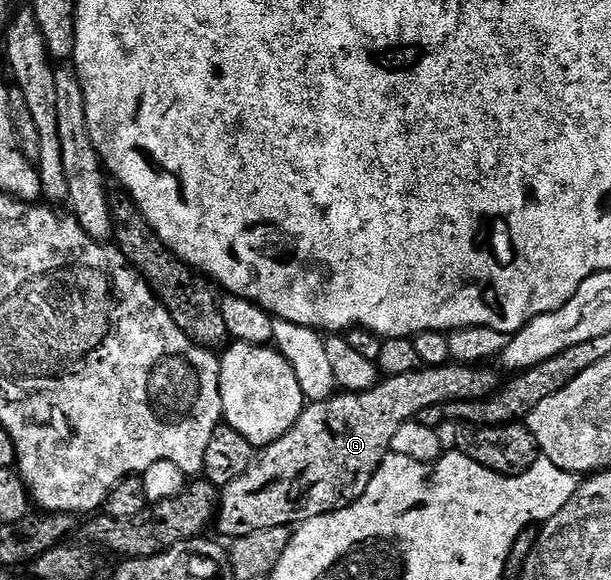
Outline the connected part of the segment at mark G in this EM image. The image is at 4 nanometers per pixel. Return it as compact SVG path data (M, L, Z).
M449 364L425 366L406 376L385 377L374 388L361 394L337 392L321 402L308 402L298 416L294 428L286 432L269 446L263 447L253 457L250 468L230 484L222 487L218 494L218 505L214 519L215 529L220 529L228 540L250 536L252 532L279 526L295 527L301 522L329 514L357 502L366 492L374 472L391 451L394 432L413 421L422 408L445 407L450 402L482 400L495 394L502 385L501 371L491 370L488 364Z

